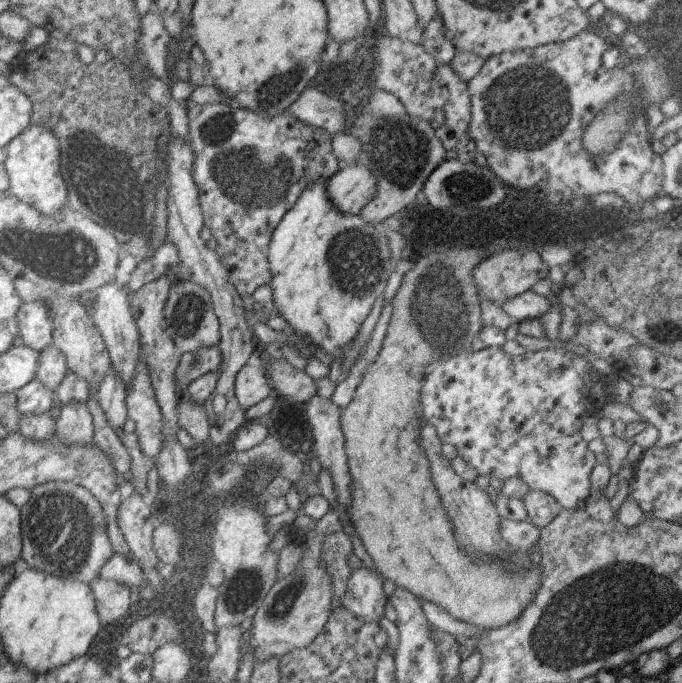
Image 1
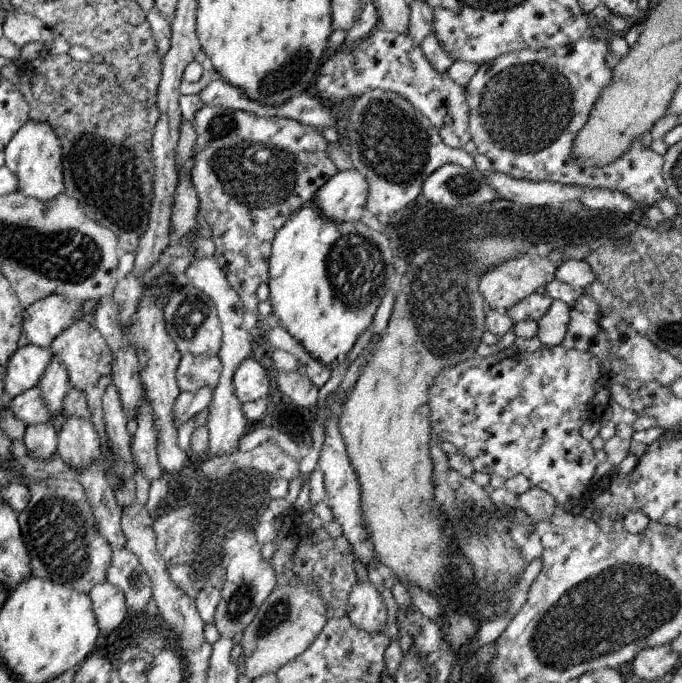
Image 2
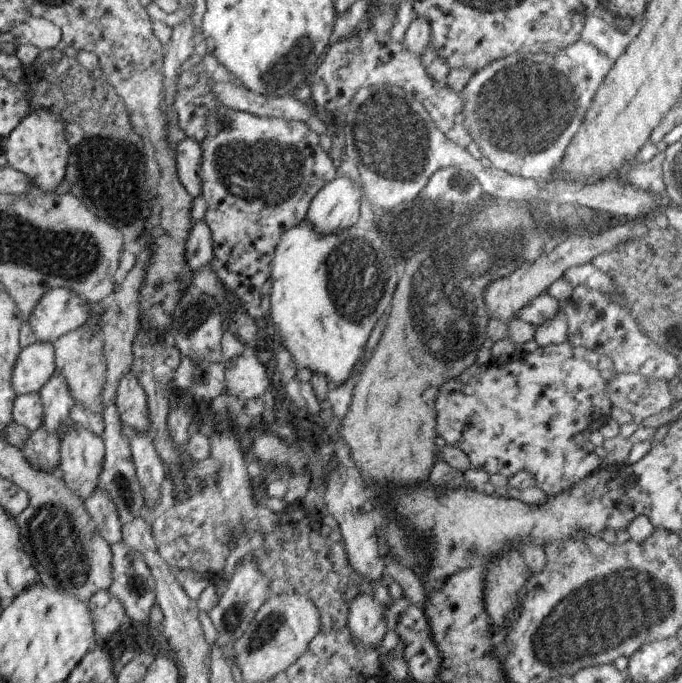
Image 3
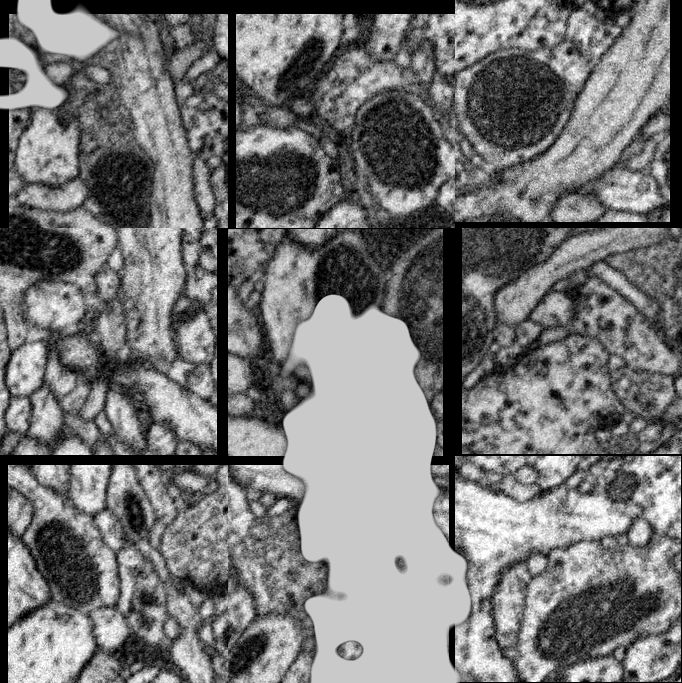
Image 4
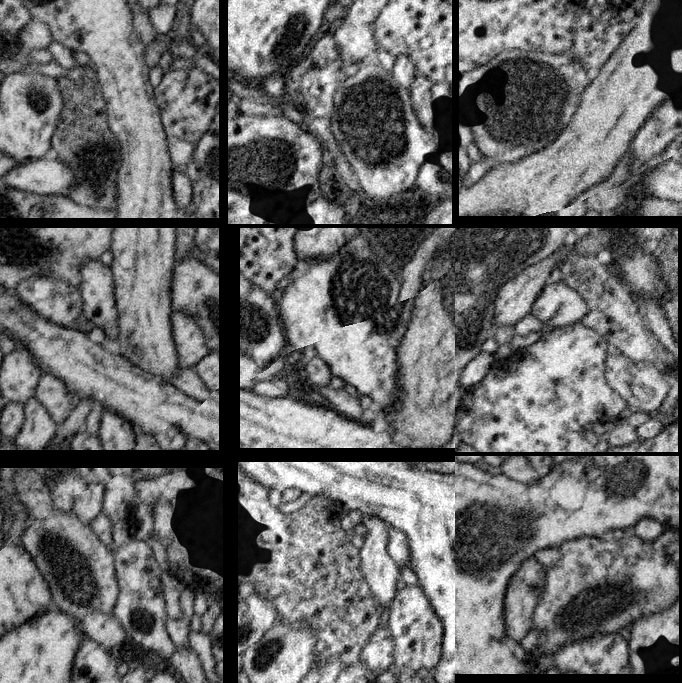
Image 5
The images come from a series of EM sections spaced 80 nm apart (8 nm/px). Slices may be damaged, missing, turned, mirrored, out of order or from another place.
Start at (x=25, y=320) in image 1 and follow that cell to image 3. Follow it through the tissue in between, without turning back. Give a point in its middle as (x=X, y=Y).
(x=60, y=310)

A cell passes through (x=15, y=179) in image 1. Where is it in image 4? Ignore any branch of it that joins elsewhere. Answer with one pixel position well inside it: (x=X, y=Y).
(x=47, y=151)

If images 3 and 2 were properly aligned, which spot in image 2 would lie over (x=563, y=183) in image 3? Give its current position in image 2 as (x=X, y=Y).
(x=563, y=183)

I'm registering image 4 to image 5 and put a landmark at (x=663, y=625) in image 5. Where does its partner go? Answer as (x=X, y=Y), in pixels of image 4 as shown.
(x=654, y=639)

